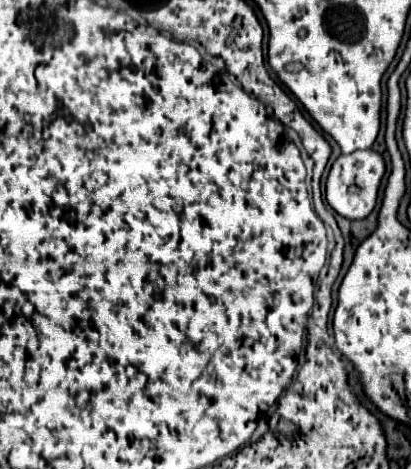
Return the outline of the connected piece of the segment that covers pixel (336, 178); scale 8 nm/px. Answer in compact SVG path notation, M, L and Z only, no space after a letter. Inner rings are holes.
M359 150L349 156L339 156L329 172L327 178L327 202L329 206L343 218L349 220L363 220L367 218L375 204L377 204L377 194L381 180L385 176L385 160L381 154L373 150Z

